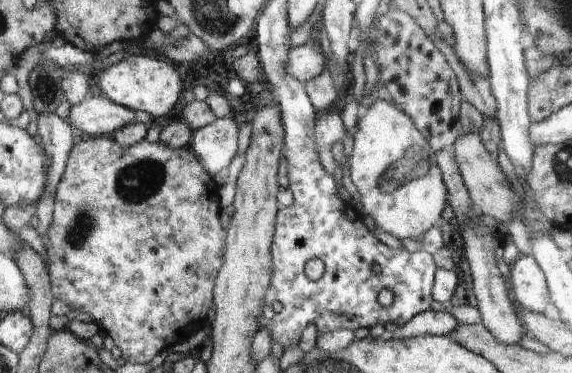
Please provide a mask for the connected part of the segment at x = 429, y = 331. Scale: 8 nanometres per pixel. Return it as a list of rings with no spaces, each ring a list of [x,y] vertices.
[[[426,310],[416,314],[410,322],[398,326],[390,335],[396,339],[423,335],[448,336],[457,328],[459,321],[448,312]]]

